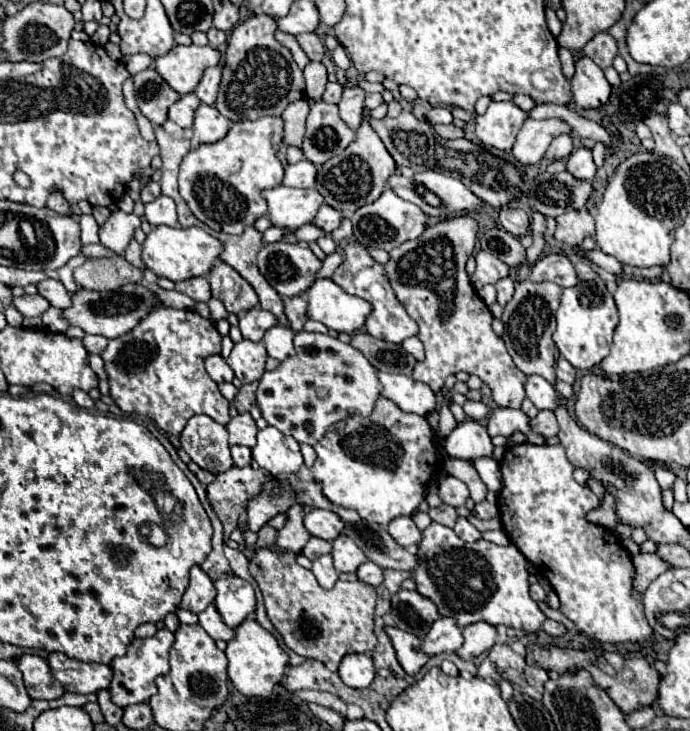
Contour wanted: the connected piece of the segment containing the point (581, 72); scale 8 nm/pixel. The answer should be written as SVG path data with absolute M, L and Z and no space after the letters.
M587 56L575 62L575 76L571 80L571 90L575 104L581 108L599 108L607 104L611 96L611 84L607 82L603 70Z

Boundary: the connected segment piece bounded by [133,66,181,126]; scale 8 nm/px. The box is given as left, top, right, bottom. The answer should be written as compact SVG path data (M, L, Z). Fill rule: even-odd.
M149 66L147 70L135 74L135 94L139 110L151 120L151 124L163 124L167 120L167 108L177 102L181 96Z

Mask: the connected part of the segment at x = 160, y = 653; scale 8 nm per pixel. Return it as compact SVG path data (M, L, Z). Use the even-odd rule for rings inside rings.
M159 630L155 636L149 638L135 638L129 648L127 654L121 658L115 658L111 662L113 666L113 680L111 680L111 700L117 706L131 706L131 704L139 704L139 702L147 702L153 694L157 694L157 684L155 680L161 674L169 672L169 650L175 642L175 634L169 630Z

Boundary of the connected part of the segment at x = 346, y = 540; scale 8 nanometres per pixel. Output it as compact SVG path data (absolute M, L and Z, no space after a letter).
M341 534L337 540L333 540L333 560L339 572L349 574L349 572L357 572L357 566L361 566L367 558L363 550L349 536Z

